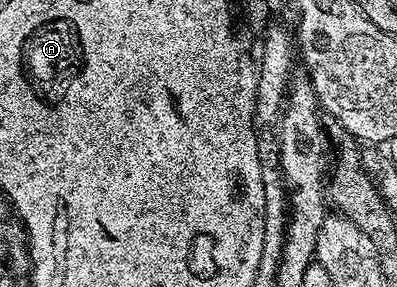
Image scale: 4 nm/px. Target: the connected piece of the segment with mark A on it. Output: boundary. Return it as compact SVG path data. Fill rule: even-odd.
M47 16L47 20L39 20L19 43L19 76L23 76L27 92L31 92L31 97L43 104L43 108L61 107L63 100L67 100L67 92L71 92L71 84L83 76L83 68L87 68L87 48L83 48L79 24L67 20L67 16Z

